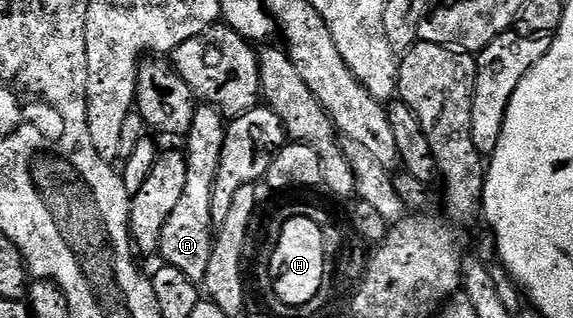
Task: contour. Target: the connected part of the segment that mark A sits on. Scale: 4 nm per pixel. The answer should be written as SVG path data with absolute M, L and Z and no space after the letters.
M211 106L197 107L194 120L190 122L190 130L183 141L182 151L186 158L186 190L178 206L174 206L174 214L166 218L166 226L162 226L160 235L159 259L164 264L174 266L174 270L182 270L186 278L190 278L197 285L203 285L206 266L210 266L210 254L214 243L214 225L210 214L210 198L214 190L214 174L218 174L218 158L222 156L222 142L224 141L224 130L226 127L225 117L220 115L220 109Z

